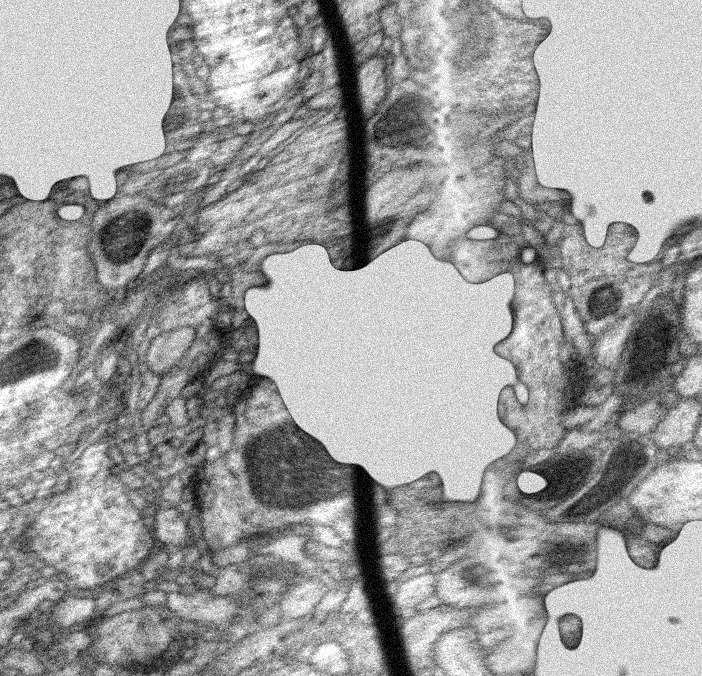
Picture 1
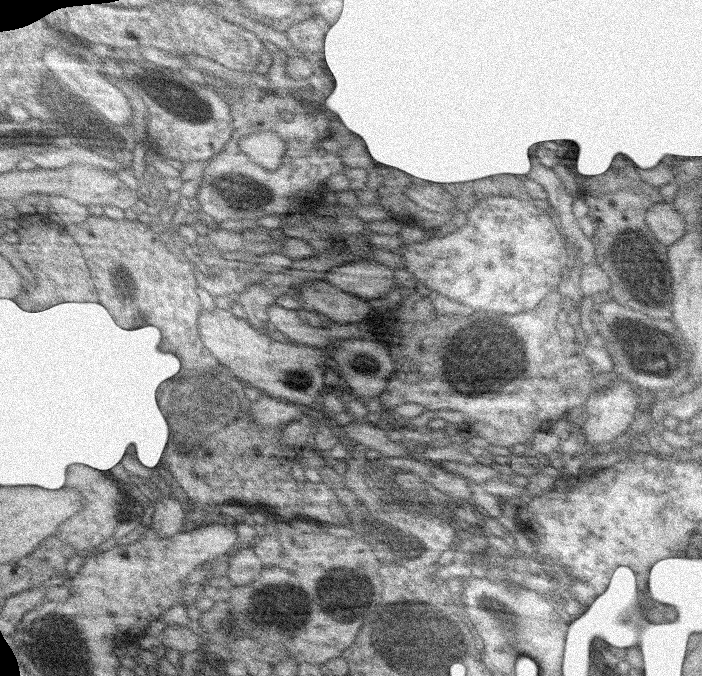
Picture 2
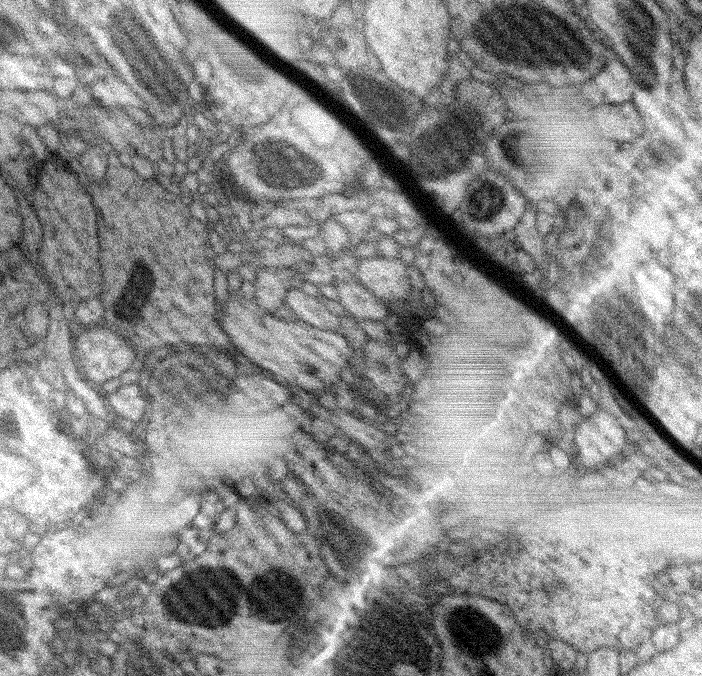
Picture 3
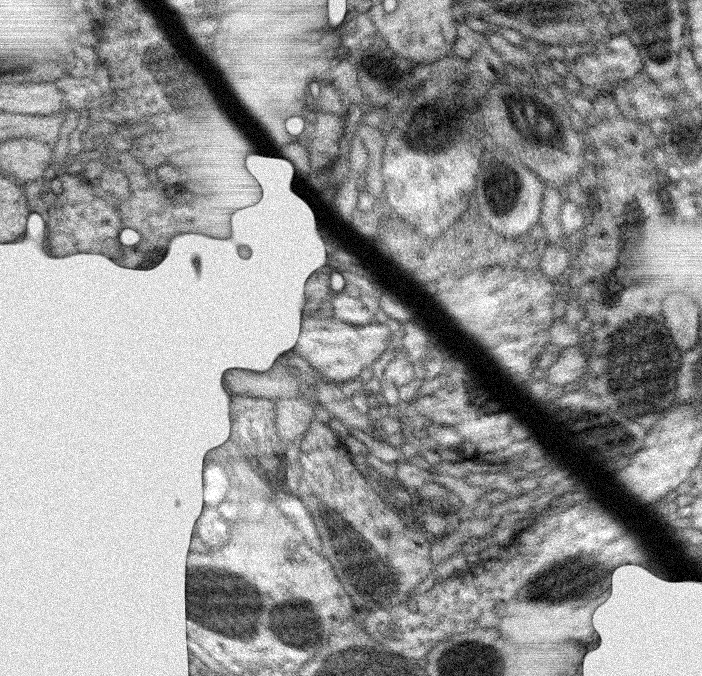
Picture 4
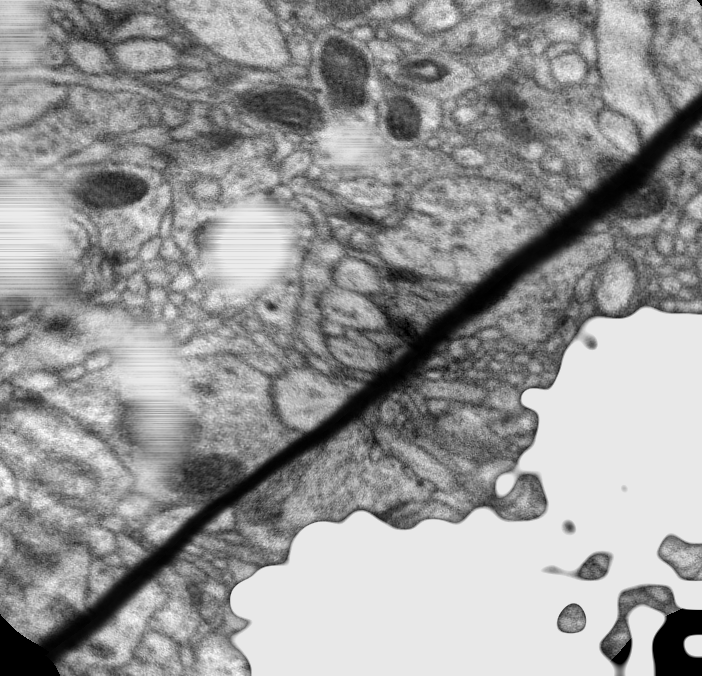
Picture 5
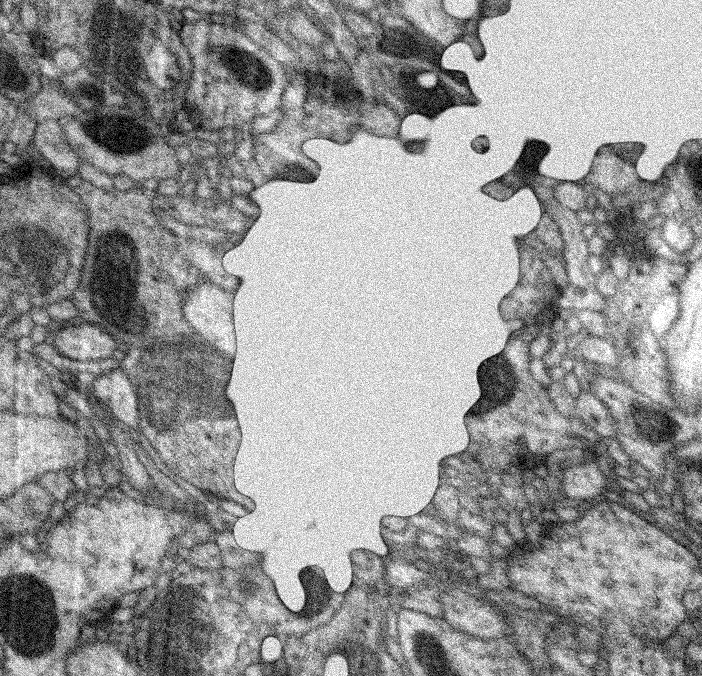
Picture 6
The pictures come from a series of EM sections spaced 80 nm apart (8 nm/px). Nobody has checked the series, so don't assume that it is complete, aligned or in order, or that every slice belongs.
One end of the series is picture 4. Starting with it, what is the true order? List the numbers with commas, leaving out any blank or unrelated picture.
4, 3, 2, 5, 6, 1

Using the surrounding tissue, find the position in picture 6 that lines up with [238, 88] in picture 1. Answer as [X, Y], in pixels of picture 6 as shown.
[137, 556]

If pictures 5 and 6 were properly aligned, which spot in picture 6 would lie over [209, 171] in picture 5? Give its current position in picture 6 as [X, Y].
[327, 117]

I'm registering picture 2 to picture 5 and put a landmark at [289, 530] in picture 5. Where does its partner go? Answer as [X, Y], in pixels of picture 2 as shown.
[204, 479]

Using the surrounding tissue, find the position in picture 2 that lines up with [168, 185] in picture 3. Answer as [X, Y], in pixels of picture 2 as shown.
[144, 224]

